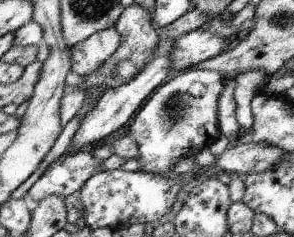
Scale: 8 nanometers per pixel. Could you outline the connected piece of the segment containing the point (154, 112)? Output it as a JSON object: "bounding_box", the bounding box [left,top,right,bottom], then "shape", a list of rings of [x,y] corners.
{"bounding_box":[127,68,225,174],"shape":[[[190,68],[170,76],[150,93],[148,99],[144,101],[144,105],[140,106],[136,116],[130,121],[127,132],[137,143],[138,154],[136,158],[144,163],[144,172],[151,174],[171,172],[169,167],[178,157],[194,156],[203,147],[212,147],[215,139],[220,137],[217,111],[218,98],[225,85],[223,78],[214,70]]]}

